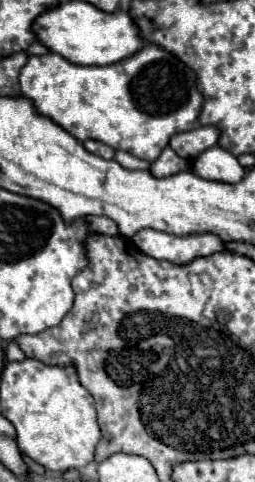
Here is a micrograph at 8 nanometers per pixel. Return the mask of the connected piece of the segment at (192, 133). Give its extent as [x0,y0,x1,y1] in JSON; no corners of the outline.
[169,126,219,158]

